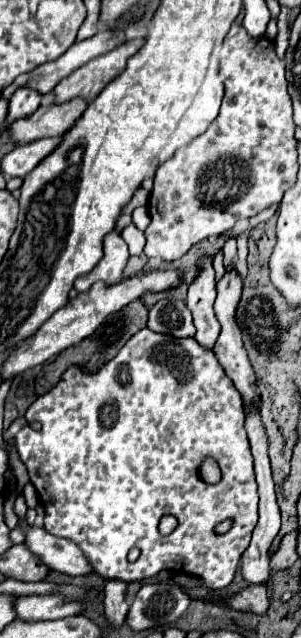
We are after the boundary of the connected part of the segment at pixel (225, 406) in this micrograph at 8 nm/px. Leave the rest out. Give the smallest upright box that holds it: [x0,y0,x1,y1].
[16,328,258,588]

